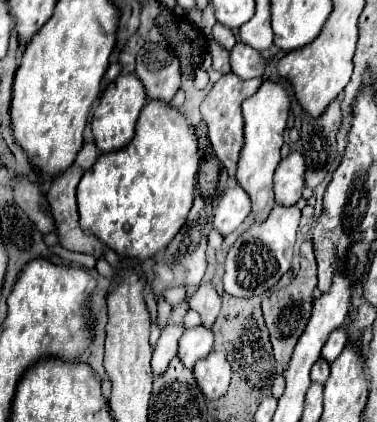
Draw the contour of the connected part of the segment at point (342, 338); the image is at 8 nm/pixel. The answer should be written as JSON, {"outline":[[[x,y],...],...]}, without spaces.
{"outline":[[[342,328],[334,330],[334,332],[330,334],[330,338],[326,340],[324,348],[322,348],[322,358],[324,358],[324,360],[328,360],[328,362],[334,362],[334,360],[338,358],[338,354],[344,350],[346,342],[348,342],[346,332],[344,332]]]}

